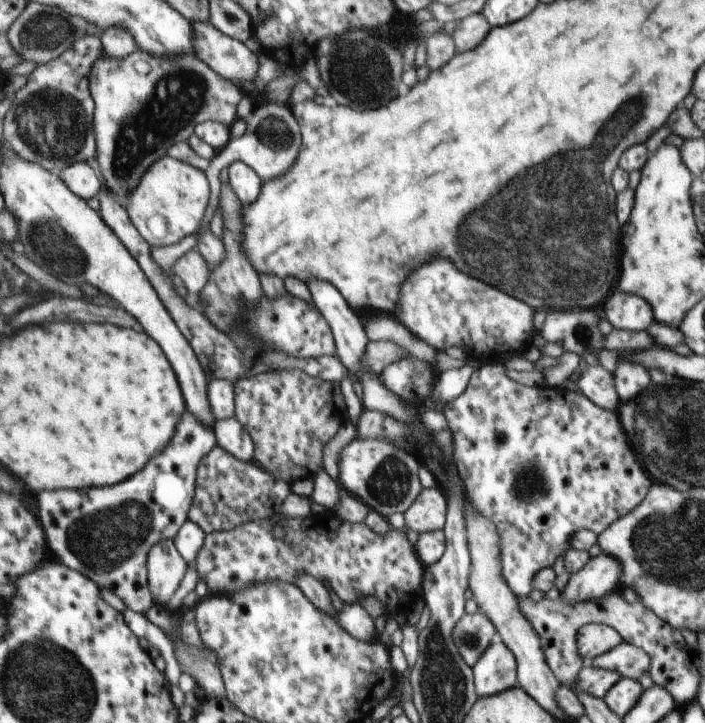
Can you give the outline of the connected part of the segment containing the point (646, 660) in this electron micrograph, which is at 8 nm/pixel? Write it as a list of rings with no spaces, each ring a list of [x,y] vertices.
[[[623,642],[616,649],[589,662],[593,667],[618,672],[621,677],[640,680],[644,674],[650,673],[652,662],[650,656],[640,647]]]

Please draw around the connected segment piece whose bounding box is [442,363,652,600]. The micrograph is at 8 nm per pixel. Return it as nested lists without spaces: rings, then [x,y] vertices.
[[[503,363],[482,365],[472,373],[468,388],[458,398],[445,402],[442,411],[448,421],[450,432],[452,432],[452,456],[463,488],[466,490],[466,498],[474,506],[476,512],[480,512],[482,516],[486,516],[488,520],[492,520],[496,524],[496,530],[500,534],[500,548],[502,548],[500,550],[502,576],[504,576],[508,588],[518,596],[518,599],[524,600],[530,596],[534,574],[540,572],[541,569],[550,568],[559,556],[565,556],[572,545],[573,536],[578,530],[588,529],[597,535],[604,533],[613,522],[625,517],[645,500],[646,492],[652,482],[644,474],[641,460],[636,460],[634,450],[628,448],[630,442],[625,434],[625,428],[623,424],[618,422],[614,412],[604,410],[582,393],[577,394],[565,390],[562,386],[549,387],[546,384],[530,387],[510,379],[505,372]]]

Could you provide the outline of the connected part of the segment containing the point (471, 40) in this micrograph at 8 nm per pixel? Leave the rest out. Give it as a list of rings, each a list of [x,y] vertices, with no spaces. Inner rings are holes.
[[[473,13],[457,23],[458,28],[451,34],[456,46],[456,53],[476,48],[490,32],[491,26],[481,13]]]

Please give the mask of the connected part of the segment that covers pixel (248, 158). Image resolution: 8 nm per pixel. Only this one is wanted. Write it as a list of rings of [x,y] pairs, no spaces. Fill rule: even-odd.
[[[274,102],[274,104],[256,106],[251,115],[246,118],[245,124],[247,125],[246,132],[240,138],[231,138],[230,142],[212,158],[210,166],[204,170],[208,174],[212,194],[210,194],[210,204],[208,204],[208,212],[206,212],[202,230],[210,229],[210,224],[214,220],[214,212],[219,205],[222,189],[222,182],[219,179],[220,170],[225,166],[230,166],[236,161],[248,163],[261,180],[266,182],[272,181],[274,178],[284,177],[286,172],[292,168],[292,164],[296,162],[296,156],[300,156],[303,135],[301,126],[290,105]]]

